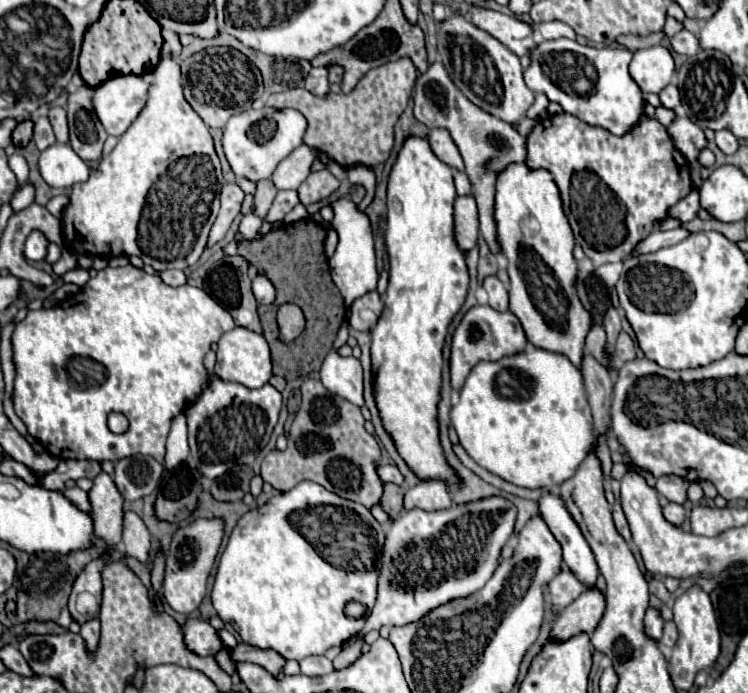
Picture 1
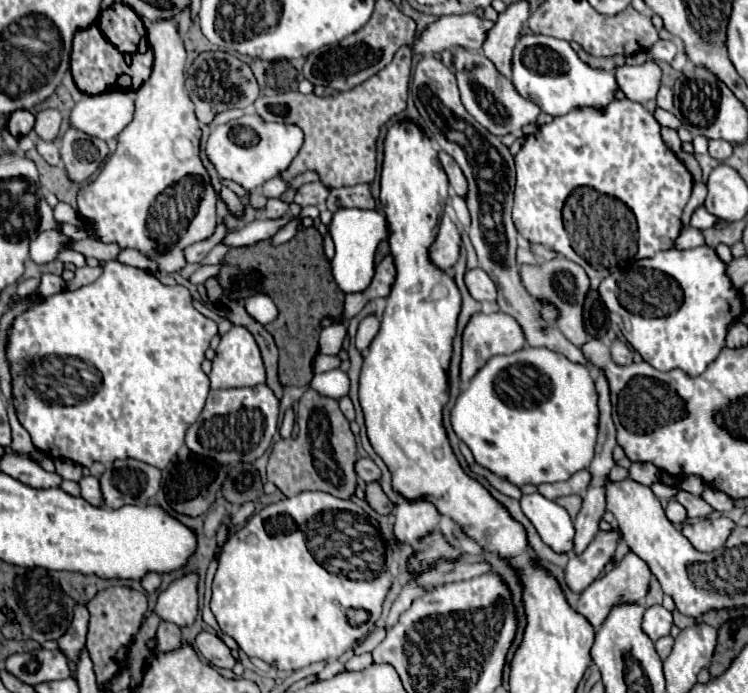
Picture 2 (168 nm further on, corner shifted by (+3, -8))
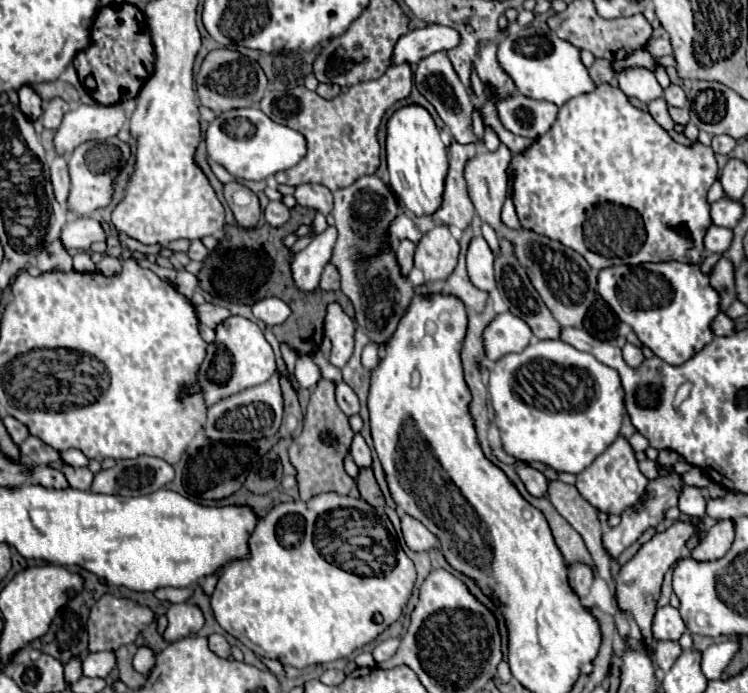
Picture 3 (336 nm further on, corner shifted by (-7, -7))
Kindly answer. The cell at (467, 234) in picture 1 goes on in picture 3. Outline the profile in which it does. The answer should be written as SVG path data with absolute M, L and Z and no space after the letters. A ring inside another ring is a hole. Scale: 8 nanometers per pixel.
M413 214L410 216L423 234L414 255L416 269L424 273L426 283L448 279L456 267L460 243L454 239L448 225L437 223L431 217L418 218Z

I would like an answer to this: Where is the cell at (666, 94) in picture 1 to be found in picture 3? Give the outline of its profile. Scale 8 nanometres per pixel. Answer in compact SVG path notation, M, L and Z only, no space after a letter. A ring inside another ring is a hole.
M670 85L666 91L664 91L664 99L668 105L672 107L684 107L686 104L686 93L678 85Z

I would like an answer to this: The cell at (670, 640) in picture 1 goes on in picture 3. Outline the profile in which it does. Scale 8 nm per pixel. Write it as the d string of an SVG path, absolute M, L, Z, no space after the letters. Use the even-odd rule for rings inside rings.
M658 641L656 649L654 649L654 661L656 661L658 669L666 673L680 653L682 653L682 647L676 641Z

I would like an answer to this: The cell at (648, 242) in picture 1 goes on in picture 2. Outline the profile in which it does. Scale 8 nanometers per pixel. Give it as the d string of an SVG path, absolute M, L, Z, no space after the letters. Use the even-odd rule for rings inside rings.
M688 226L688 228L678 236L676 248L696 248L696 246L702 246L702 244L704 244L702 230Z

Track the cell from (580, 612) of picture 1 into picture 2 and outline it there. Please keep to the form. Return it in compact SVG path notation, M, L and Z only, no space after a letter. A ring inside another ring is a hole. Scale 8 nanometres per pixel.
M628 552L620 562L618 566L614 566L614 570L606 572L602 578L596 578L580 596L578 604L576 604L576 610L586 616L586 620L598 628L602 626L602 622L606 620L606 616L610 614L610 610L618 604L638 604L644 600L644 596L648 594L650 590L650 578L652 578L652 572L648 568L648 564L636 556L634 552Z

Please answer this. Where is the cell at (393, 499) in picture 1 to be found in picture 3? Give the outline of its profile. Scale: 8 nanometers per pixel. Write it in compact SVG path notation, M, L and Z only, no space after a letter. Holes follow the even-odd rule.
M360 469L360 475L358 475L358 489L360 489L360 495L364 501L368 501L372 507L386 507L386 499L374 479L374 473L372 469Z

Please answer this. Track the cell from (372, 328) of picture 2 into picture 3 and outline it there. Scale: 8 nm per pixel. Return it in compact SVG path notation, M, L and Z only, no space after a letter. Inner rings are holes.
M368 343L362 351L362 365L366 369L374 369L380 361L380 345L378 343Z

